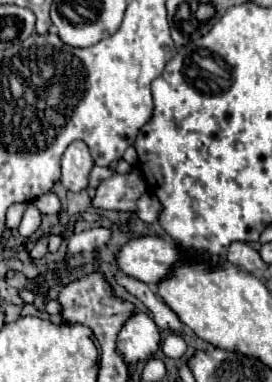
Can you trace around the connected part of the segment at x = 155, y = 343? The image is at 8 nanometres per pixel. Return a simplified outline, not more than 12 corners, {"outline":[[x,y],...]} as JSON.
{"outline":[[135,313],[121,327],[125,363],[151,357],[161,343],[151,315]]}

